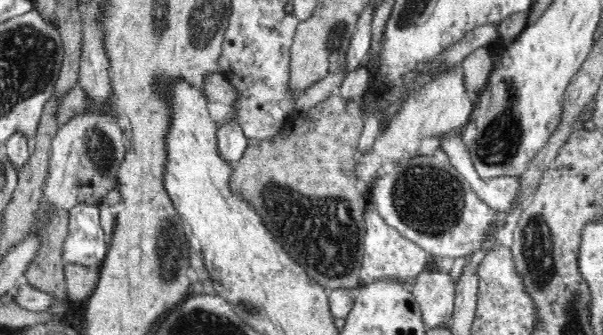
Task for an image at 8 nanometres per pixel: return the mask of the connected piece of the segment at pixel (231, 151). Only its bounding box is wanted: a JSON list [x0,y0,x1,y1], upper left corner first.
[216,120,248,165]

